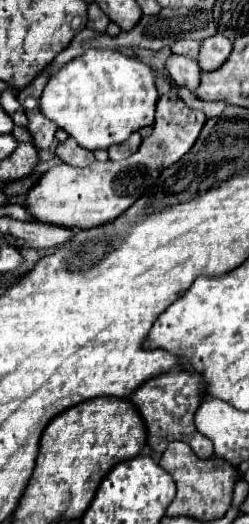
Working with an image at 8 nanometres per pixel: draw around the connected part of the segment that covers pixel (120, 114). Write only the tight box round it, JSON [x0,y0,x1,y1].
[39,50,157,148]

